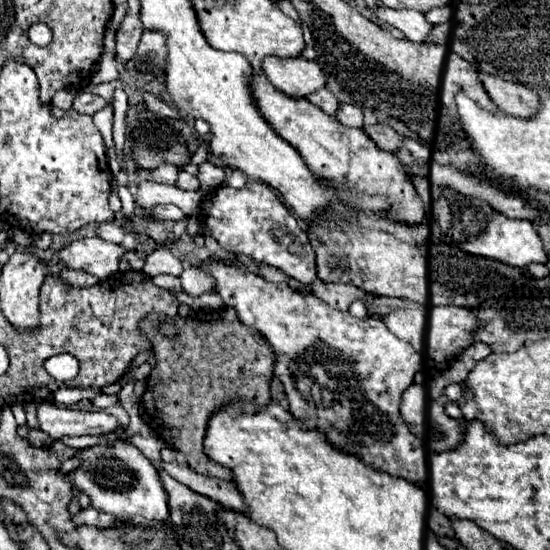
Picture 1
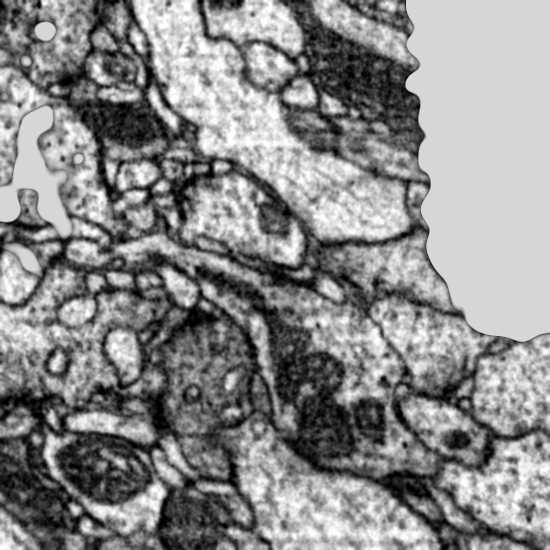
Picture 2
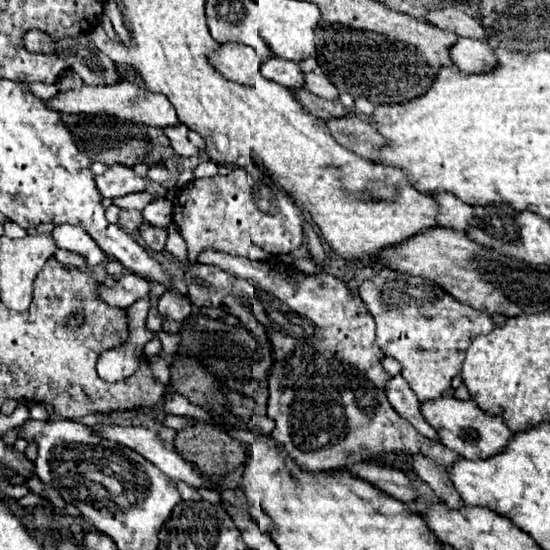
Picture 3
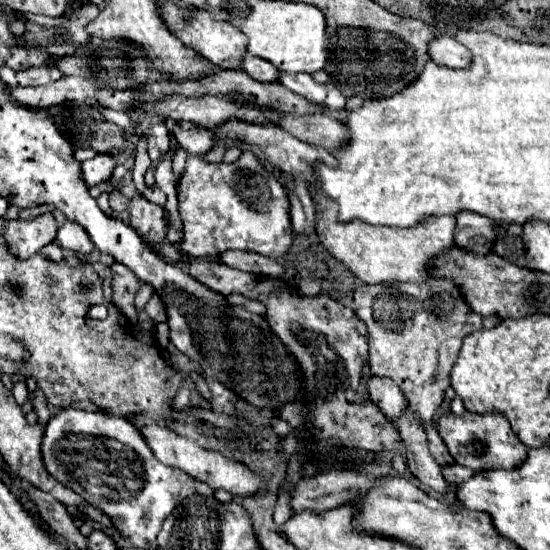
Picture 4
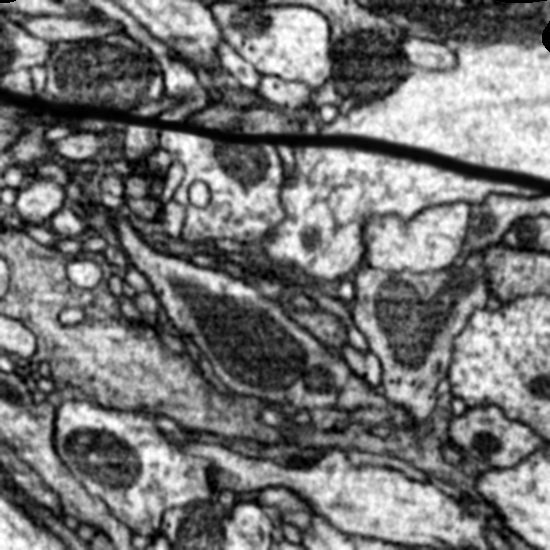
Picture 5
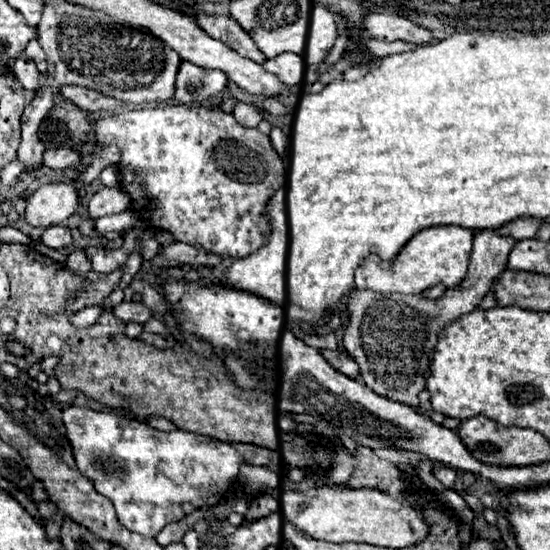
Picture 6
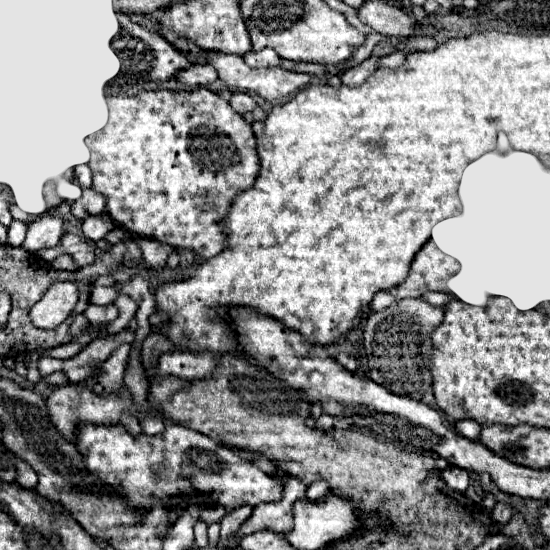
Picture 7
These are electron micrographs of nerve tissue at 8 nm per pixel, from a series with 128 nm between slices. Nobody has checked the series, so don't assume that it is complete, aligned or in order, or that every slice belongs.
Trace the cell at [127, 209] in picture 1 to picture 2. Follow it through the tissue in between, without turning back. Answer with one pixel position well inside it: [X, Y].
[110, 168]

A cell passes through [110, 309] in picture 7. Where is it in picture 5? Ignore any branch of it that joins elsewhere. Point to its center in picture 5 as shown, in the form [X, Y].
[146, 302]

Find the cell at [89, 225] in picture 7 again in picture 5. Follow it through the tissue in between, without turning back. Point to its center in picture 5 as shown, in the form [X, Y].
[111, 203]

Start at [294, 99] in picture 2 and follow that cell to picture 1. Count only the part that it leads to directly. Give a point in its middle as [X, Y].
[322, 98]

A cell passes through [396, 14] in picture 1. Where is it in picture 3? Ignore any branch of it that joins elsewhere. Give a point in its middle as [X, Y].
[466, 27]

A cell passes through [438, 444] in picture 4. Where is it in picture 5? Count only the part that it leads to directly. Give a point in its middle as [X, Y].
[452, 455]

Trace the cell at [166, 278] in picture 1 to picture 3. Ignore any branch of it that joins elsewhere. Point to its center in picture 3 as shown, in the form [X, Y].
[129, 288]

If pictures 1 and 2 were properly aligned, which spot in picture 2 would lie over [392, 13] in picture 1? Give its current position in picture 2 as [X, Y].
[381, 12]

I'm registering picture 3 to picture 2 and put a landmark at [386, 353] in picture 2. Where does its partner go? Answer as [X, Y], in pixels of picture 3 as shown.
[386, 344]

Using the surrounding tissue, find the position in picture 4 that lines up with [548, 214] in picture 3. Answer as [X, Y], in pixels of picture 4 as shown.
[548, 223]

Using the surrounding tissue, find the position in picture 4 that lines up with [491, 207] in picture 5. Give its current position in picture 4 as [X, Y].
[487, 227]

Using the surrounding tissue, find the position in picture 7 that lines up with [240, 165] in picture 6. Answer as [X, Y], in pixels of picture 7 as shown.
[229, 164]

